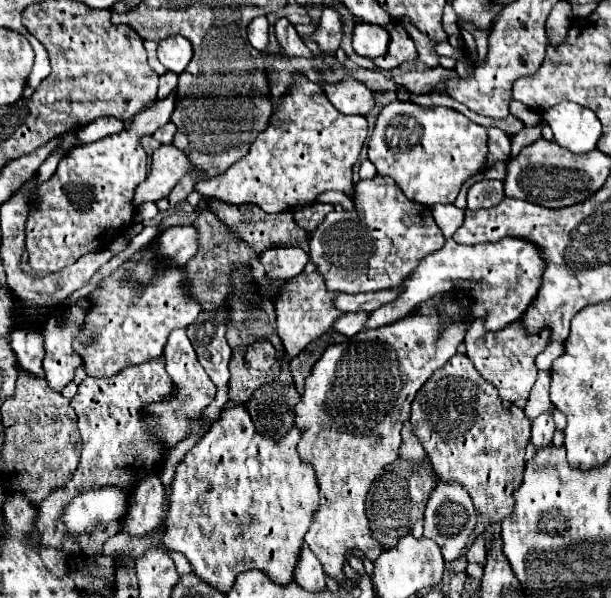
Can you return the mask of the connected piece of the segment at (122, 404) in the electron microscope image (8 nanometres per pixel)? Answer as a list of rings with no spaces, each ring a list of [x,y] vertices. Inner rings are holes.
[[[162,356],[140,366],[128,366],[112,378],[86,378],[78,386],[78,394],[70,400],[70,406],[78,416],[78,430],[82,434],[82,456],[76,474],[72,476],[68,486],[52,490],[48,498],[44,498],[38,504],[38,516],[34,526],[40,544],[60,548],[60,538],[64,534],[64,524],[60,522],[60,510],[80,490],[88,490],[92,486],[116,484],[124,486],[130,492],[134,484],[140,482],[146,470],[152,470],[156,464],[164,462],[164,450],[160,450],[160,446],[152,446],[152,442],[144,438],[144,426],[140,426],[138,414],[144,402],[154,402],[156,398],[164,398],[164,394],[172,390],[170,386],[172,382],[168,382]]]

